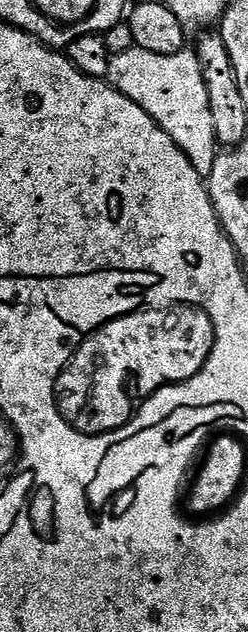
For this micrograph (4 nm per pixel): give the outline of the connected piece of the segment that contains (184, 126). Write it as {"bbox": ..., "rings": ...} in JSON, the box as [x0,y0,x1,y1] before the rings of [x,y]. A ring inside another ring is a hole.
{"bbox":[108,49,220,177],"rings":[[[131,49],[113,56],[108,76],[110,86],[124,97],[136,101],[176,145],[192,161],[196,173],[209,177],[220,154],[216,125],[212,125],[212,109],[208,109],[208,89],[200,69],[200,61],[193,50],[183,49],[175,55],[157,55]]]}

